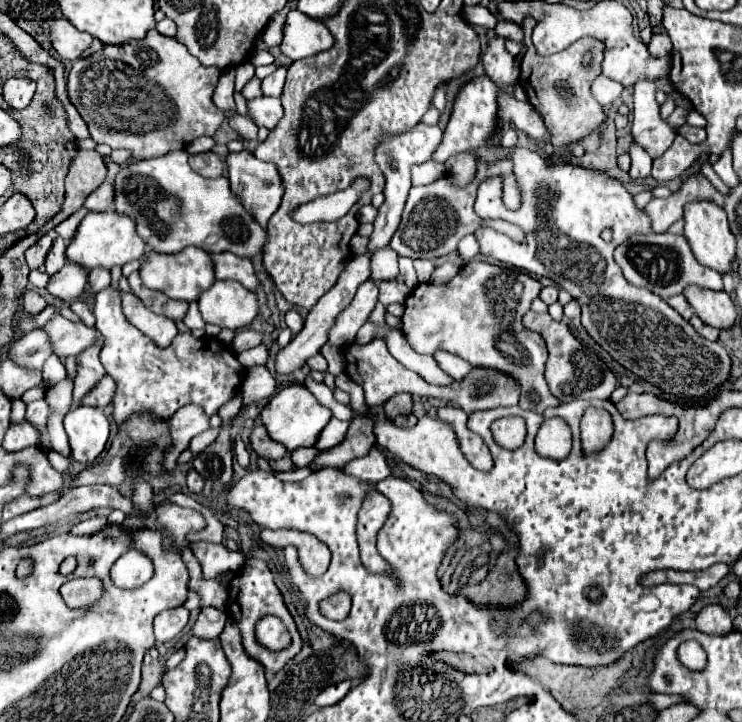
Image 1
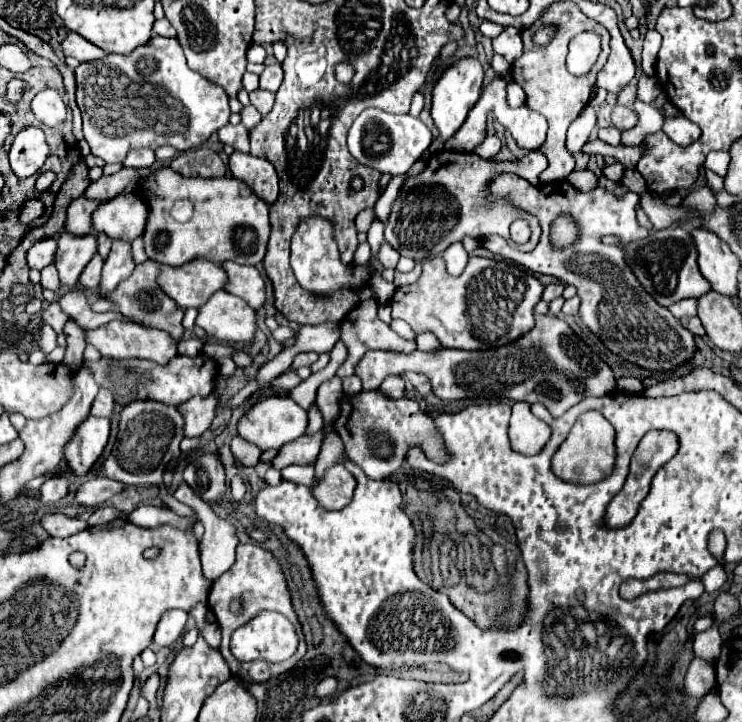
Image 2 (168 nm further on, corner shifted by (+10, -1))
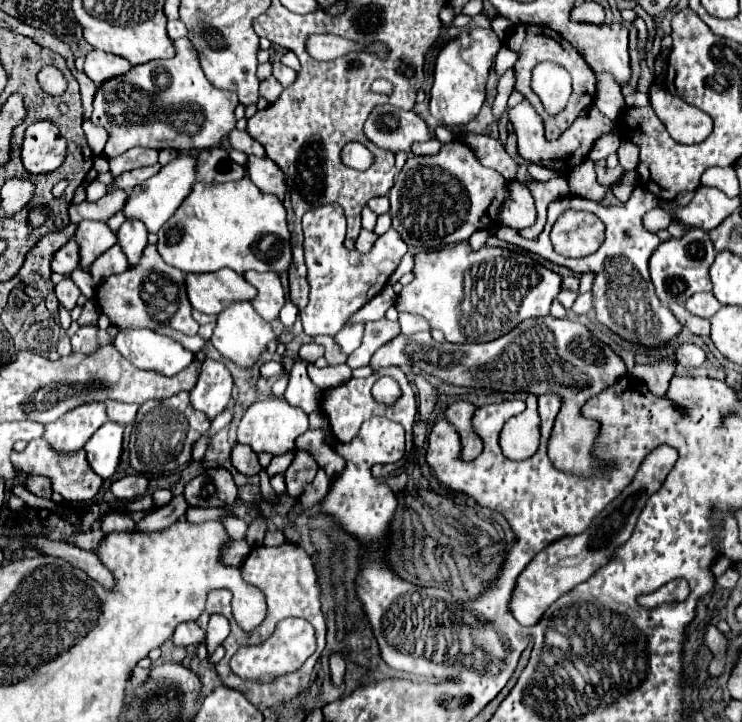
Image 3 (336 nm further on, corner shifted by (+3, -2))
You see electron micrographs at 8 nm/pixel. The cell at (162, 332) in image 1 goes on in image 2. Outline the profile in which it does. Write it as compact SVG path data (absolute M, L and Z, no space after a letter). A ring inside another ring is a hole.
M122 321L106 323L94 331L88 331L86 341L90 345L94 345L102 355L110 355L114 359L148 359L158 365L166 365L172 357L178 355L176 341L168 333L164 333L160 329L142 327L136 323L122 323Z

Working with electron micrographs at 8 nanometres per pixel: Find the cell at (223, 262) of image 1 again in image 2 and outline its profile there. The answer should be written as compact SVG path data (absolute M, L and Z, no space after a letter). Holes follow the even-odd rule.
M226 261L224 271L228 273L226 291L242 297L252 309L262 309L266 303L266 283L256 267L238 265L234 261Z

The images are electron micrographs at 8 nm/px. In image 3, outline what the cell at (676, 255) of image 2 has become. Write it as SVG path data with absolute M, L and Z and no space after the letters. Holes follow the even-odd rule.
M687 228L681 238L669 238L661 242L651 258L649 258L649 272L651 282L659 300L669 306L669 302L685 304L697 292L711 292L711 280L707 274L707 266L711 266L715 258L715 248L707 232L699 228Z

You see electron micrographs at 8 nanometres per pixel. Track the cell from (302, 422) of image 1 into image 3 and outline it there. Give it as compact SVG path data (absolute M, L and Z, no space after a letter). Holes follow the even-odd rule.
M267 398L261 402L255 402L247 408L243 414L239 428L237 428L237 440L241 444L251 446L257 454L259 452L269 452L269 454L285 454L295 450L295 440L309 428L307 424L307 414L301 408L295 408L287 404L283 398Z

